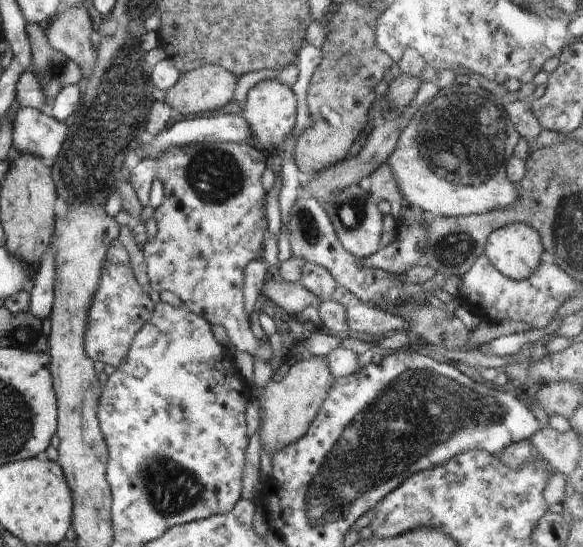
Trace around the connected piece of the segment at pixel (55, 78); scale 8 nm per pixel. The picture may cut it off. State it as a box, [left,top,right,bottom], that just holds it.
[25,22,83,105]

